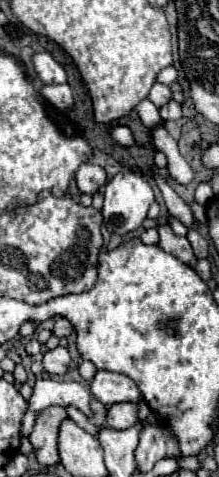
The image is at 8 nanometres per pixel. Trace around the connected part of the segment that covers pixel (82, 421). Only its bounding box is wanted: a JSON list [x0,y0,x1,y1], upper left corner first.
[66,407,98,437]

